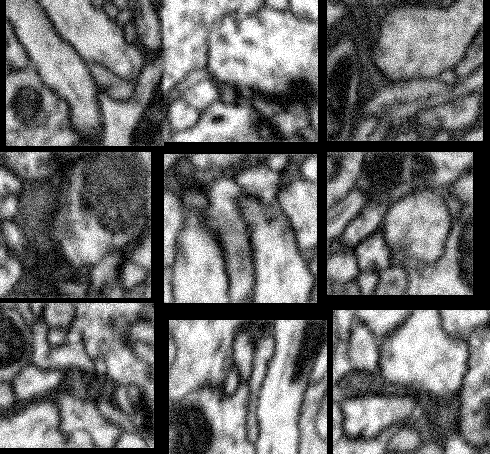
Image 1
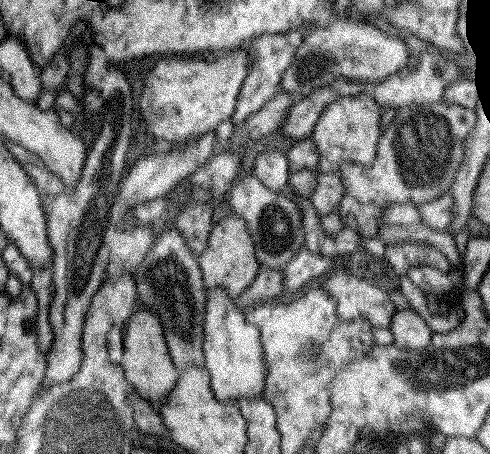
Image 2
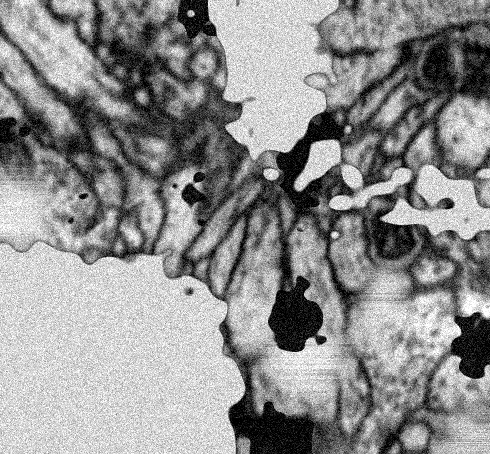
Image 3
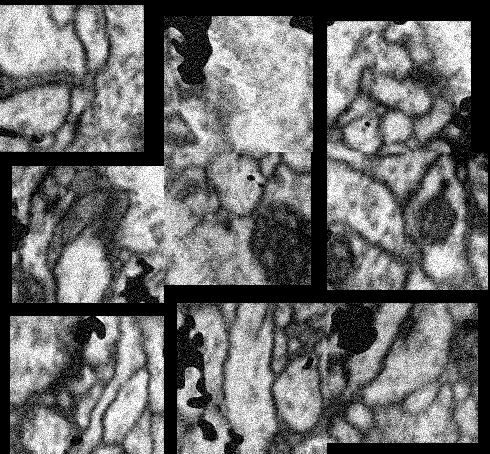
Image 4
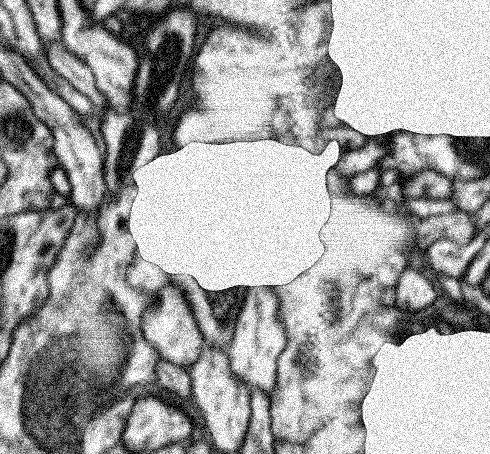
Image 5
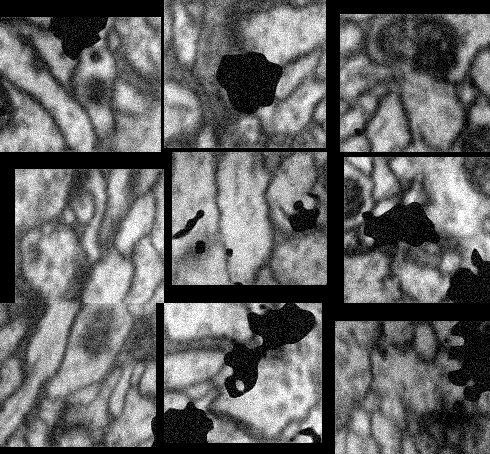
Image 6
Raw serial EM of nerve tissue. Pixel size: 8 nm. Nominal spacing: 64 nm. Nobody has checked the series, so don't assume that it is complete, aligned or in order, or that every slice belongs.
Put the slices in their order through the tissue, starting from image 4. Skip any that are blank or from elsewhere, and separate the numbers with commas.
4, 6, 3, 1, 2, 5

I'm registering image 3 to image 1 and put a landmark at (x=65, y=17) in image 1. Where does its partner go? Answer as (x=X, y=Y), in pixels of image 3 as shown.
(x=53, y=65)

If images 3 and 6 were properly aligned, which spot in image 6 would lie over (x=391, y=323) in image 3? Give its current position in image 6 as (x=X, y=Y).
(x=314, y=263)

